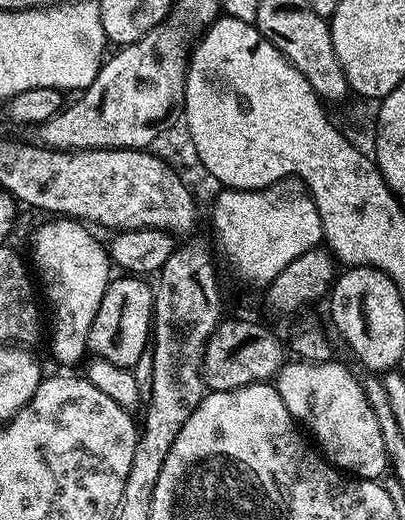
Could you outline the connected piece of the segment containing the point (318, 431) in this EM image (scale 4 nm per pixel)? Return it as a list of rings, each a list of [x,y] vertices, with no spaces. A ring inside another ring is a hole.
[[[288,363],[277,377],[278,390],[283,396],[285,404],[289,406],[291,413],[295,415],[295,419],[310,433],[314,443],[336,468],[360,480],[386,477],[389,472],[389,463],[385,441],[382,438],[381,430],[378,428],[378,420],[374,417],[371,404],[366,398],[364,385],[359,380],[358,382],[355,381],[354,374],[345,365],[335,363]]]

